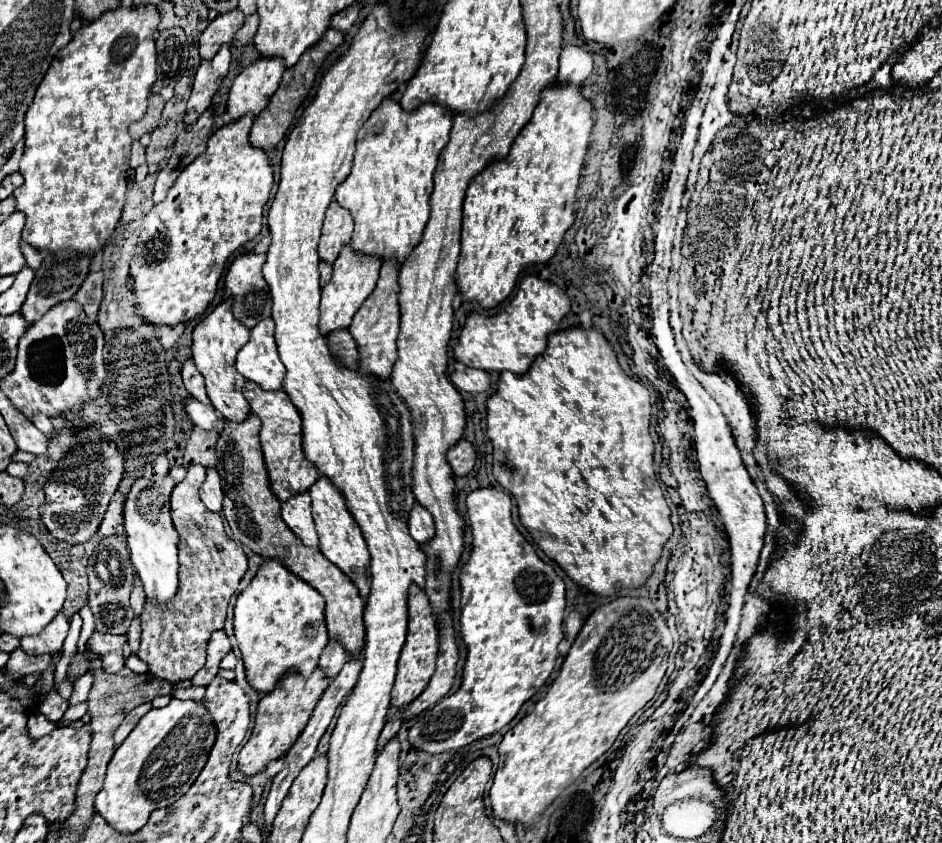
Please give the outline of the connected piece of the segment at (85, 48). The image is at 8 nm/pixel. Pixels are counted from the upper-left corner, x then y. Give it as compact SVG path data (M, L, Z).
M151 4L101 14L99 20L83 26L71 42L57 52L45 80L39 84L35 100L25 114L25 152L19 168L25 182L13 192L17 210L27 218L21 238L33 248L49 252L69 248L77 254L95 256L95 252L111 242L121 222L128 189L127 170L133 140L127 128L145 114L151 86L157 80L153 40L157 24L159 14Z

